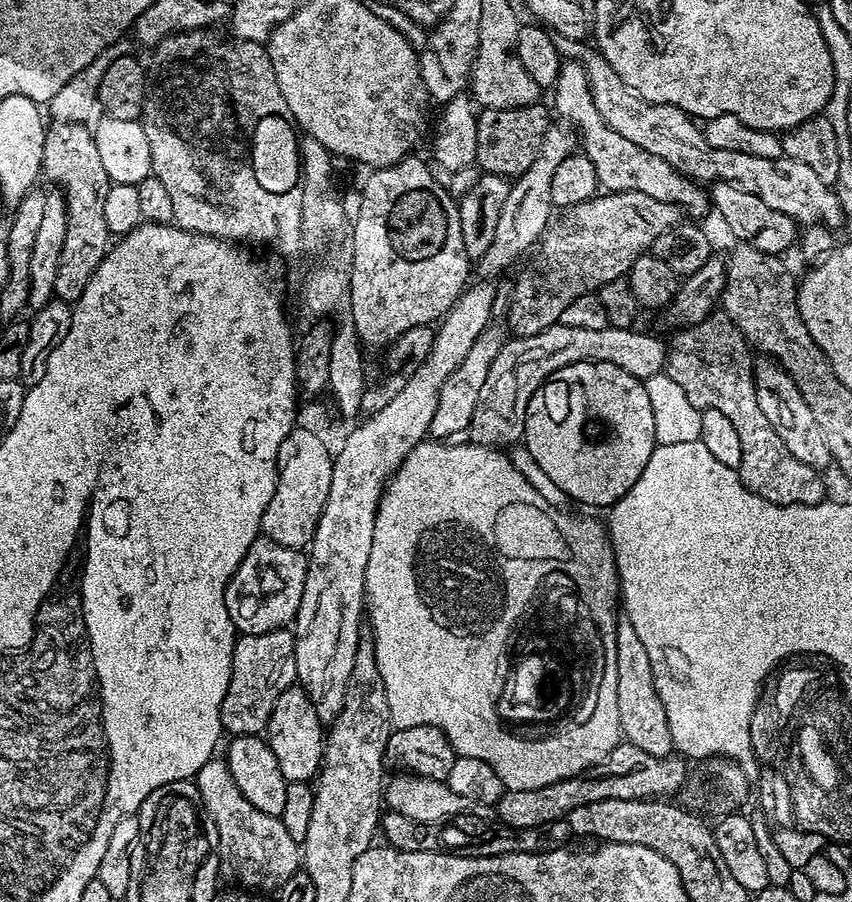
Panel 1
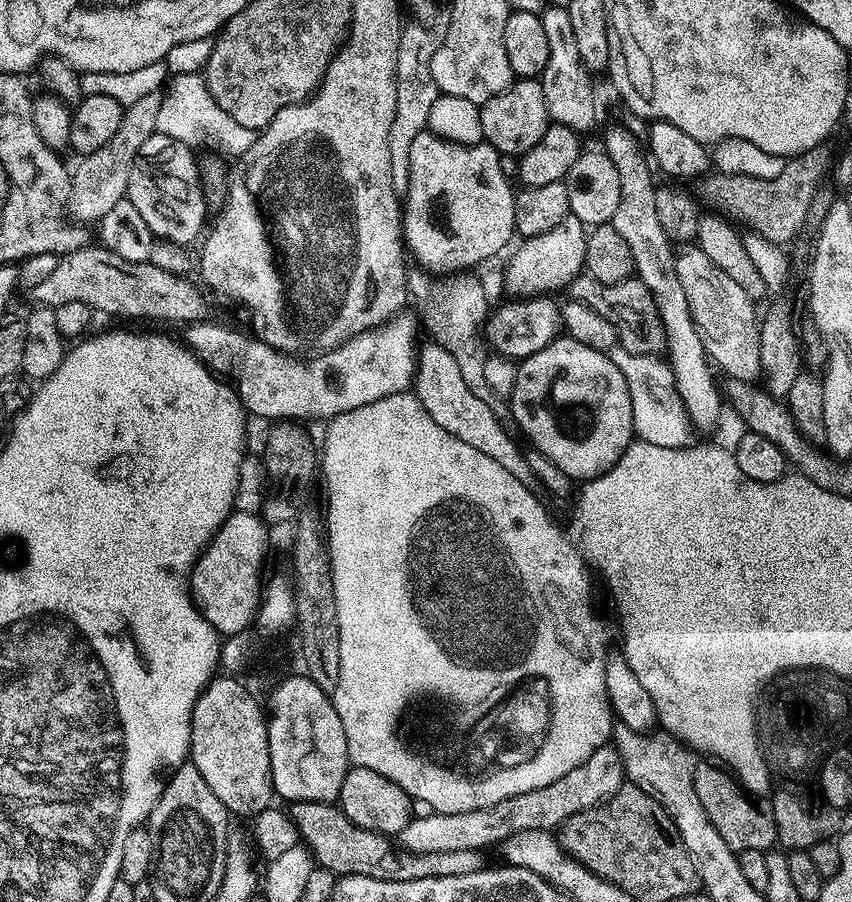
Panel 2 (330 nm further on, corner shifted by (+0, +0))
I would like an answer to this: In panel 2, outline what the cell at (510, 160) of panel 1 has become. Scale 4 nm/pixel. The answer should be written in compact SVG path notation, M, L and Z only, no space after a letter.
M517 79L506 90L494 94L494 98L479 105L479 110L483 139L504 158L519 158L534 146L538 146L550 123L546 94L542 94L539 79Z

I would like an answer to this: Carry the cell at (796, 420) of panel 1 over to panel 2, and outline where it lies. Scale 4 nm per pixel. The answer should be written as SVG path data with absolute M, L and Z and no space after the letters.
M697 246L681 248L684 249L675 253L678 282L682 282L686 302L690 302L692 321L702 338L702 346L708 353L709 361L719 371L721 368L725 377L755 381L760 376L758 346L761 321L758 316L756 320L757 305L702 249Z

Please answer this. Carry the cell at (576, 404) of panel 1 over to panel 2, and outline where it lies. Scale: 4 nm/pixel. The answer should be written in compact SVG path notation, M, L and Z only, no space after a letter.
M571 338L554 339L542 350L523 357L519 361L510 403L512 403L512 416L516 419L517 426L528 435L527 443L542 454L546 454L546 458L550 458L550 462L554 462L554 466L558 466L558 470L562 470L573 481L587 482L596 476L601 476L606 470L610 470L614 466L614 462L618 462L618 458L622 458L622 454L634 440L630 390L627 389L626 378L622 376L622 371L611 360L609 353L599 352L590 346L582 346L582 342Z

